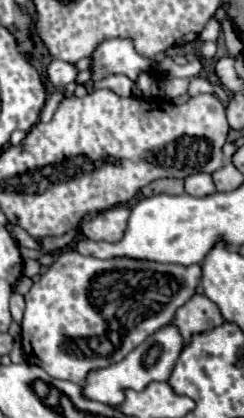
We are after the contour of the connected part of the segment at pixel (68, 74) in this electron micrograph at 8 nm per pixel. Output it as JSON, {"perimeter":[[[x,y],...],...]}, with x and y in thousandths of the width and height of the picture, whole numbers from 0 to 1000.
{"perimeter":[[[213,146],[213,151],[197,156],[197,189],[205,189],[205,199],[221,199],[221,203],[246,208],[246,213],[254,213],[262,203],[311,194],[311,184],[320,184],[320,165],[311,165],[311,156],[295,156],[295,151]]]}

